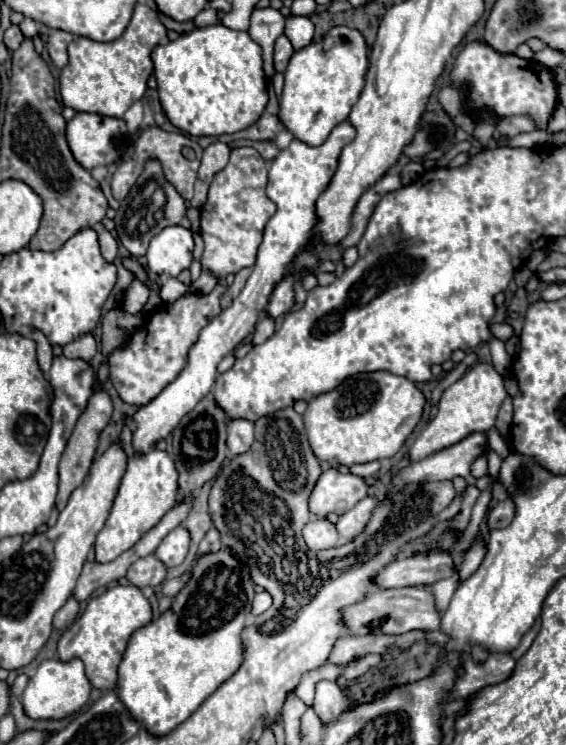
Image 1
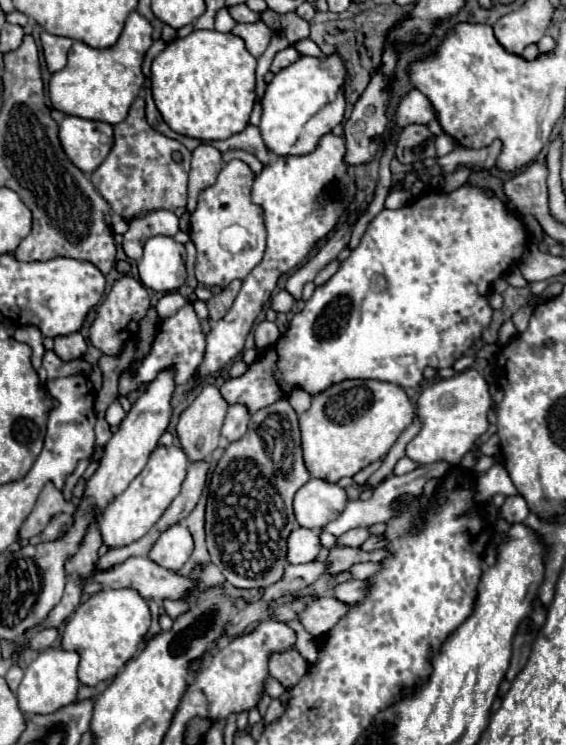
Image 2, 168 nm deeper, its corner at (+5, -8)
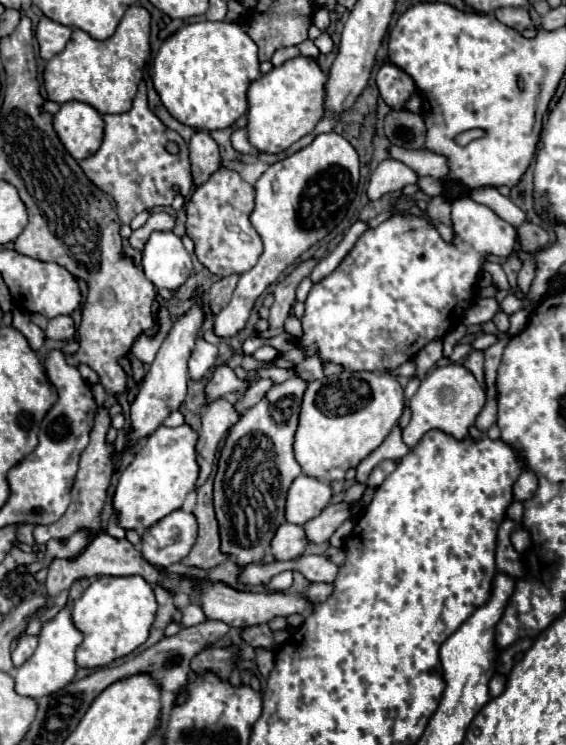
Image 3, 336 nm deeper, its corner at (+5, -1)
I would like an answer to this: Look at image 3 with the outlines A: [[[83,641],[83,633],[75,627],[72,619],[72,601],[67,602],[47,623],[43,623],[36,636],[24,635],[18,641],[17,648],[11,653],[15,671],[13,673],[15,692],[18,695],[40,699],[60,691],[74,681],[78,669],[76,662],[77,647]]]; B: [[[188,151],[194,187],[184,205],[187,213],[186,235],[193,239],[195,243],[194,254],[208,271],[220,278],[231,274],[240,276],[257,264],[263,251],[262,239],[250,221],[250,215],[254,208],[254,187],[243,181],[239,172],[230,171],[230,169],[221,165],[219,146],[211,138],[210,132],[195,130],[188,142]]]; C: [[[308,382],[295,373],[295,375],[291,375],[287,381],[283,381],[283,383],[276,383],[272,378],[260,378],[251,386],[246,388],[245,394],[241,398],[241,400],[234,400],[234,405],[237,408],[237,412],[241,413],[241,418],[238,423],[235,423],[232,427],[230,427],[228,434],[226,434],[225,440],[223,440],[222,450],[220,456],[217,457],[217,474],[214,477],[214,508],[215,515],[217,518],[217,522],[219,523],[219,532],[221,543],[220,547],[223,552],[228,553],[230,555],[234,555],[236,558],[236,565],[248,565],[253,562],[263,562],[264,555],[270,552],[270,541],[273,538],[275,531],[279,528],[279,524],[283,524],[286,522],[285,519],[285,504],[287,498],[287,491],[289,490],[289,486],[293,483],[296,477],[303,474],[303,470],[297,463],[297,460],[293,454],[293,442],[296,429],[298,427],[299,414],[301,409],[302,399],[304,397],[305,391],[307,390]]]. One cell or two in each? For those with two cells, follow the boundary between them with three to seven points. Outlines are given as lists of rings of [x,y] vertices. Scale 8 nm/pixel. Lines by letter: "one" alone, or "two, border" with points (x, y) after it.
A: two, border (36, 635), (37, 644), (34, 651), (15, 669)
B: two, border (221, 165), (204, 181), (194, 187)
C: two, border (274, 381), (255, 404), (246, 408), (241, 413)

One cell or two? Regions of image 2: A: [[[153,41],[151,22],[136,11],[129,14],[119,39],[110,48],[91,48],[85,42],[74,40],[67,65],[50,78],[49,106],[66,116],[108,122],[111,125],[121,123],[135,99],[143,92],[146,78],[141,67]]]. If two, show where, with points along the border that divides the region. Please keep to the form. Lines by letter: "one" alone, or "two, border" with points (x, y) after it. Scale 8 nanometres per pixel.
A: one

